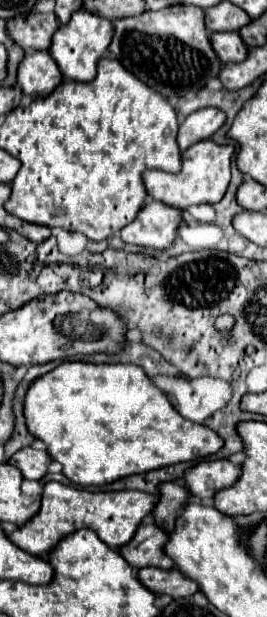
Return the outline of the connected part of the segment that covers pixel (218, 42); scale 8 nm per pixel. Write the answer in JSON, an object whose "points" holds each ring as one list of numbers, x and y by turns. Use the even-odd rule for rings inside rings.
{"points":[[214,32,210,34,210,44,220,58,220,62,242,62,248,54,246,44,242,44,238,32]]}

